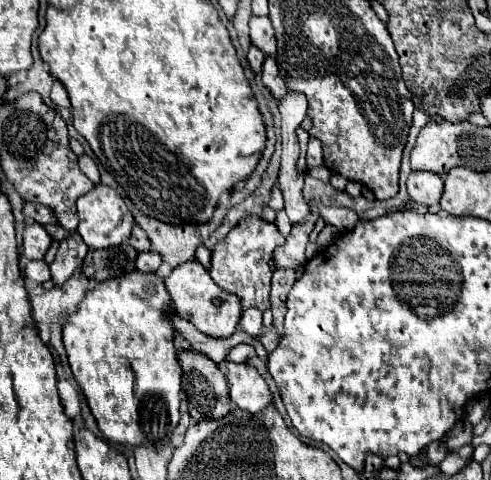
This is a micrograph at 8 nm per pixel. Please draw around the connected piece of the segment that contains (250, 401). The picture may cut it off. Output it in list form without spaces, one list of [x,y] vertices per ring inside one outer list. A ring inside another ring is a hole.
[[[227,363],[227,385],[231,401],[245,411],[257,413],[271,403],[271,391],[265,379],[245,363]]]

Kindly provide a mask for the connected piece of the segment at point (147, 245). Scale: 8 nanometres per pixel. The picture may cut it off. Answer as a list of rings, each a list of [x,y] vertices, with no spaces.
[[[139,225],[133,227],[133,235],[131,235],[131,239],[129,239],[129,245],[135,247],[137,251],[149,251],[149,249],[151,249],[151,241],[147,239],[145,231],[143,231]]]

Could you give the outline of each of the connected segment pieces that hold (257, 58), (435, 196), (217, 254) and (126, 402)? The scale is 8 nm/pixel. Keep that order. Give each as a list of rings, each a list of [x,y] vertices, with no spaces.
[[[251,45],[249,55],[247,55],[247,61],[249,61],[253,73],[259,73],[259,71],[261,71],[261,65],[263,65],[263,61],[265,61],[265,57],[263,57],[263,53],[261,53],[257,47]]]
[[[413,171],[407,179],[407,191],[409,191],[409,199],[413,203],[431,207],[431,205],[439,203],[439,199],[441,199],[443,179],[429,171]]]
[[[247,215],[247,219],[243,219],[243,223],[237,223],[227,233],[227,237],[211,249],[209,275],[223,291],[237,295],[243,309],[257,307],[257,309],[265,311],[265,309],[269,309],[269,283],[271,283],[271,275],[273,275],[273,271],[269,267],[271,253],[275,247],[279,247],[285,242],[286,237],[279,233],[279,229],[273,223],[269,223],[257,215]]]
[[[127,273],[121,279],[97,283],[87,291],[79,309],[65,319],[63,343],[67,359],[81,393],[99,425],[103,437],[117,445],[149,447],[161,451],[169,445],[173,431],[179,425],[179,389],[181,369],[173,347],[173,327],[169,323],[169,293],[155,273]]]

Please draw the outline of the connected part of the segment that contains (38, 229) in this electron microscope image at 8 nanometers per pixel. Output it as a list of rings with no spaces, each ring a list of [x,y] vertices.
[[[39,223],[25,227],[23,243],[21,243],[21,255],[25,255],[27,259],[43,259],[49,245],[51,245],[51,237],[45,231],[45,227],[41,227]]]

